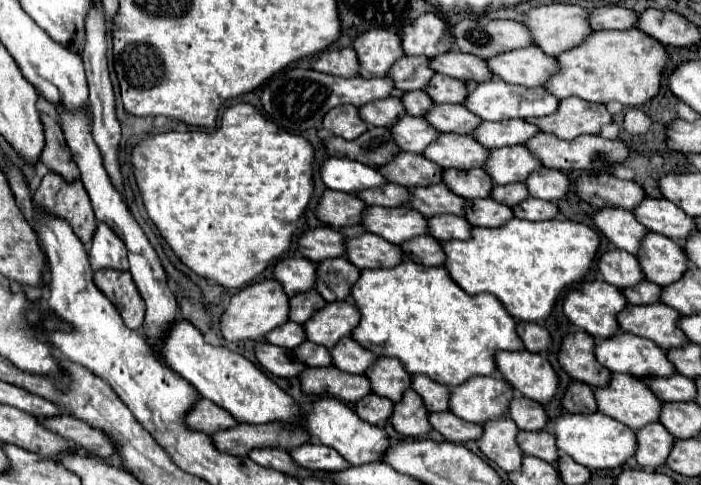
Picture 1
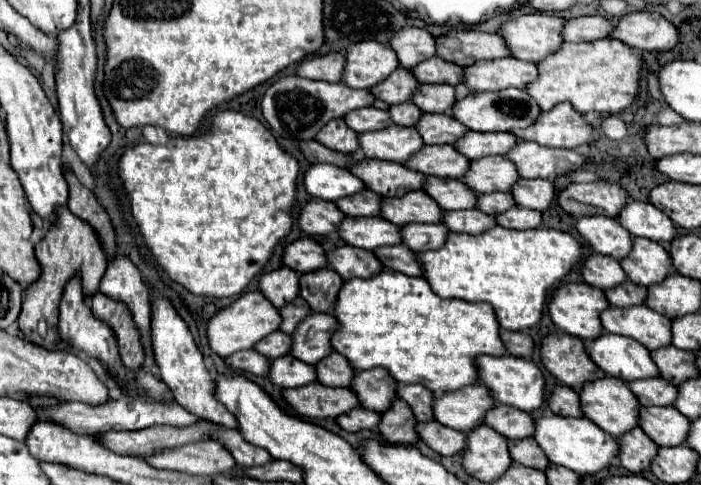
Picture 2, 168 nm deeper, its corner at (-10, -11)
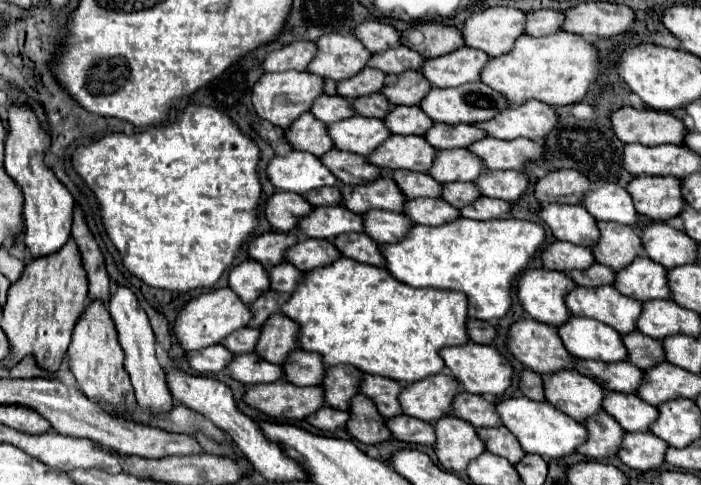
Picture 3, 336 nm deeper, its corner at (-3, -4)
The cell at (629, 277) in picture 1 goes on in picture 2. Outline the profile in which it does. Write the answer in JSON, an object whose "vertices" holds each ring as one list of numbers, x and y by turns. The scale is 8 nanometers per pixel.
{"vertices":[[599,253,585,257,585,261,579,265,579,271,581,271,581,277,585,279,585,283,589,283,597,289,609,289,609,287,615,287,615,285,627,281,627,275,621,269,619,261,611,259,607,255,599,255]]}

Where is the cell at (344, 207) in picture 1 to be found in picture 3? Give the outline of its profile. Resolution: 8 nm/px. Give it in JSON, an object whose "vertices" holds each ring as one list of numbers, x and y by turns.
{"vertices":[[276,192,266,202,266,218,280,232,294,230,298,220,308,216,312,210,314,206,304,196,292,192]]}

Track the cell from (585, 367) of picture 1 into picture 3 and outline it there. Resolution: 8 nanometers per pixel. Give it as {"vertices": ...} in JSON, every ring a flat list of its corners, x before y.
{"vertices":[[532,318,520,320,510,328,508,348,524,366,530,366,542,376,574,370,576,366,576,358,564,348,558,328]]}

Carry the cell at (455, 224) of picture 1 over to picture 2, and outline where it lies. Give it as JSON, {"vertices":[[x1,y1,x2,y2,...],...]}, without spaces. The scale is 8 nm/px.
{"vertices":[[411,223,403,225,403,245,415,253,427,249,439,249,445,243,447,227,443,225,427,225,427,223]]}

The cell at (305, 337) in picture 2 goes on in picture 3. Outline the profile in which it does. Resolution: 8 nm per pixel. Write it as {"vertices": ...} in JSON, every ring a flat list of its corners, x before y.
{"vertices":[[284,314,270,316,262,328,260,344,256,346,256,354,272,364,284,364,288,360,288,352,298,348,300,326]]}

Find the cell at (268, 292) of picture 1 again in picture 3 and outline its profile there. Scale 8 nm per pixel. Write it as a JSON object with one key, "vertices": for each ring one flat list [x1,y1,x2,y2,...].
{"vertices":[[218,288,190,300,184,306,184,310,178,314,178,320,174,324,174,334,186,350,200,350,222,342,228,334,240,328,246,328,250,320,252,320,252,310,248,308,248,304,242,302,242,298,234,290]]}

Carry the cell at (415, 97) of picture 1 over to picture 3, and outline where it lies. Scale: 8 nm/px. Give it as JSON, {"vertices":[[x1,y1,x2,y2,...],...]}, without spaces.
{"vertices":[[380,94,360,96,352,104,360,116,370,116,370,118,384,118,392,110,392,104,386,100,386,96]]}

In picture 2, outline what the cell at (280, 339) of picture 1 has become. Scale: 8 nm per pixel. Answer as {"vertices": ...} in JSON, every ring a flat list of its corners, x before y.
{"vertices":[[273,331,273,335,263,337,263,339,255,345,255,351,261,353,261,355,265,355,267,359,269,359,269,357,275,359,275,357,287,355,289,347,291,347,291,337,289,337,287,333,283,333,283,331]]}

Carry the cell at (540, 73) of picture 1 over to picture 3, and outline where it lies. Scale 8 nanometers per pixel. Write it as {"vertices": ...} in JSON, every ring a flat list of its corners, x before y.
{"vertices":[[464,46,440,58,430,58,424,64,422,74,438,88,460,86,468,82,478,82,482,76,480,72,488,62,490,56,486,52]]}

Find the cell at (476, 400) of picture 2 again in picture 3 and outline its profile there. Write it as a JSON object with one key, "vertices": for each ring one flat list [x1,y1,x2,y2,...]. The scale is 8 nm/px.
{"vertices":[[436,374,414,384,406,384,400,394,404,414,424,422,436,422,452,412,460,384,452,374]]}

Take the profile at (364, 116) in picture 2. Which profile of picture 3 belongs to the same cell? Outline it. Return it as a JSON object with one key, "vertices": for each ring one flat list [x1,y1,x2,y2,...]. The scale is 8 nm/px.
{"vertices":[[320,96,320,100,316,100,316,104,312,106,312,114,324,124,334,124,338,120,356,116,356,110,344,96]]}

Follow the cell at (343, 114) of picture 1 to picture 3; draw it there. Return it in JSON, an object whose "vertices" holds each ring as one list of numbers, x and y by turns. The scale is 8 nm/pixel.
{"vertices":[[306,112,304,116,300,116,292,124,292,128,286,130,286,138,294,150,312,152,316,156,322,156,334,148,334,142,328,134,326,124,316,120,316,116,312,116,312,112]]}

